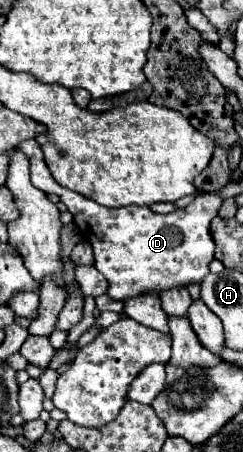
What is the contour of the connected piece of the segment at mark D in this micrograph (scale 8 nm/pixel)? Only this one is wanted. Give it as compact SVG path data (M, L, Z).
M25 140L17 148L23 150L31 162L33 186L47 194L57 194L73 214L73 222L81 238L91 242L95 252L95 268L107 278L107 296L111 300L125 302L149 292L163 294L171 288L187 288L189 284L201 284L209 274L209 262L213 260L215 250L209 224L223 202L217 194L199 194L187 208L171 214L155 214L149 206L105 208L91 198L57 184L49 174L41 148L35 140Z

